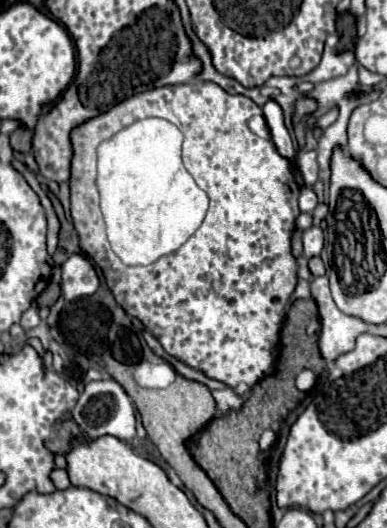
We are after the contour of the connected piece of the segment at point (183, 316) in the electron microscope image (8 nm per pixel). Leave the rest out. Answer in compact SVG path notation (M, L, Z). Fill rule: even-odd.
M201 82L201 84L175 84L175 86L161 86L161 88L153 88L153 90L145 90L145 92L139 92L135 96L129 96L125 98L123 102L115 104L111 110L95 116L95 118L89 118L85 122L81 122L79 126L75 126L71 130L71 146L73 146L73 156L71 156L71 178L69 178L69 188L71 188L71 218L73 218L73 226L77 230L77 236L79 236L79 246L81 250L103 270L103 276L105 276L105 282L109 286L109 290L113 292L115 296L115 302L133 318L139 318L143 322L143 326L161 342L163 350L171 356L175 356L177 360L189 364L191 368L195 370L201 370L205 372L209 378L215 378L215 380L221 380L225 382L227 386L235 388L239 382L245 382L247 386L255 384L255 380L259 380L259 376L263 376L263 372L271 372L271 344L275 344L275 332L279 332L279 320L283 320L281 312L287 308L289 304L289 298L295 290L295 284L297 284L297 262L291 254L291 234L293 234L293 228L295 228L295 218L299 216L299 206L297 206L297 200L299 200L299 184L295 182L295 176L291 172L291 164L287 158L283 158L275 144L271 144L271 140L265 140L265 138L259 138L255 136L249 128L247 128L247 120L253 116L253 114L261 114L261 108L247 96L243 94L229 94L225 92L223 88L219 88L215 82ZM147 116L159 116L159 118L165 118L169 122L173 122L185 136L185 142L183 142L183 164L187 168L187 172L193 176L193 180L197 182L199 188L203 188L211 200L209 204L209 210L207 210L207 216L203 220L203 224L199 226L199 230L175 252L167 254L167 256L161 256L157 262L149 264L149 266L125 266L113 252L111 252L111 246L107 242L107 236L105 236L105 224L103 224L103 218L101 218L101 210L99 210L99 192L95 188L95 148L99 146L99 140L105 140L107 136L119 132L119 128L127 126L127 124L133 124L135 120L141 120L141 118L147 118Z

